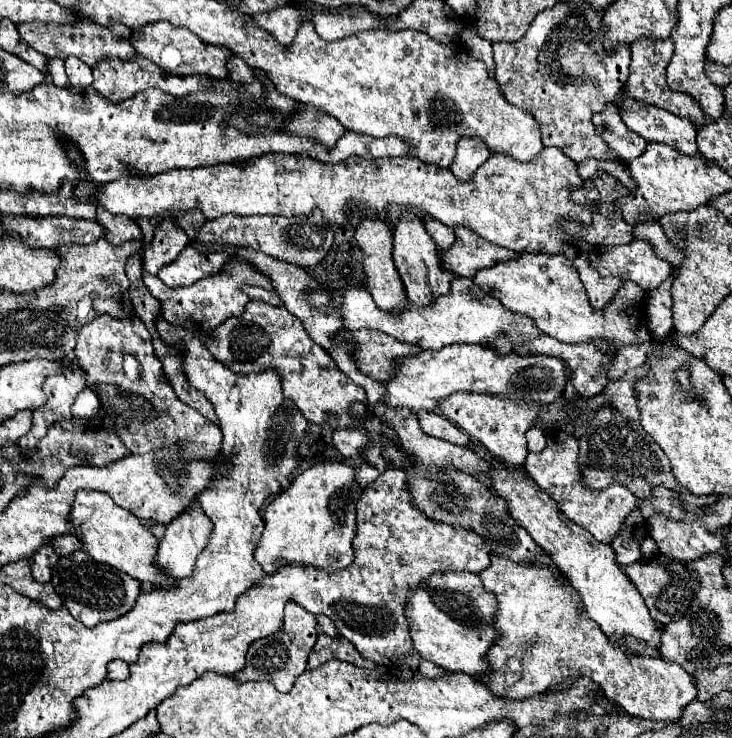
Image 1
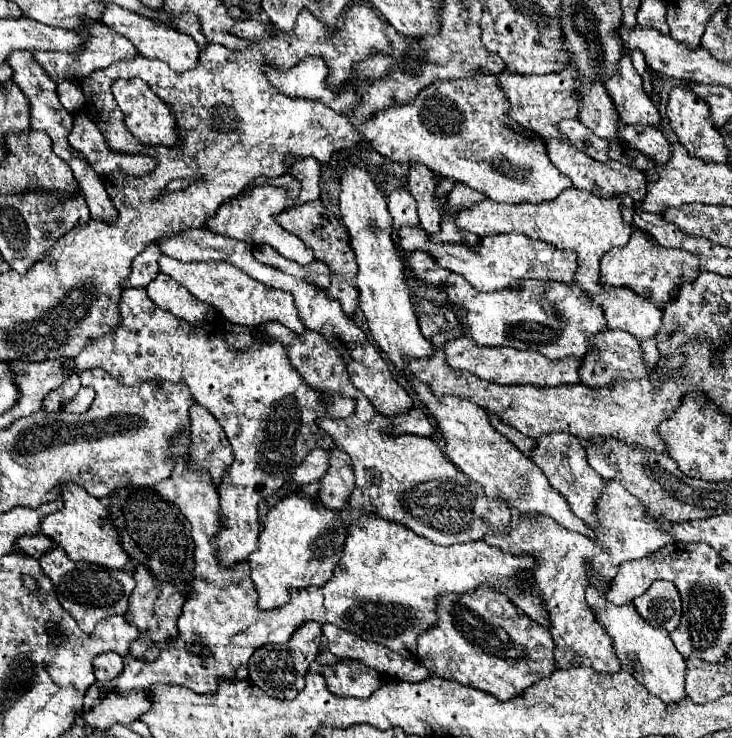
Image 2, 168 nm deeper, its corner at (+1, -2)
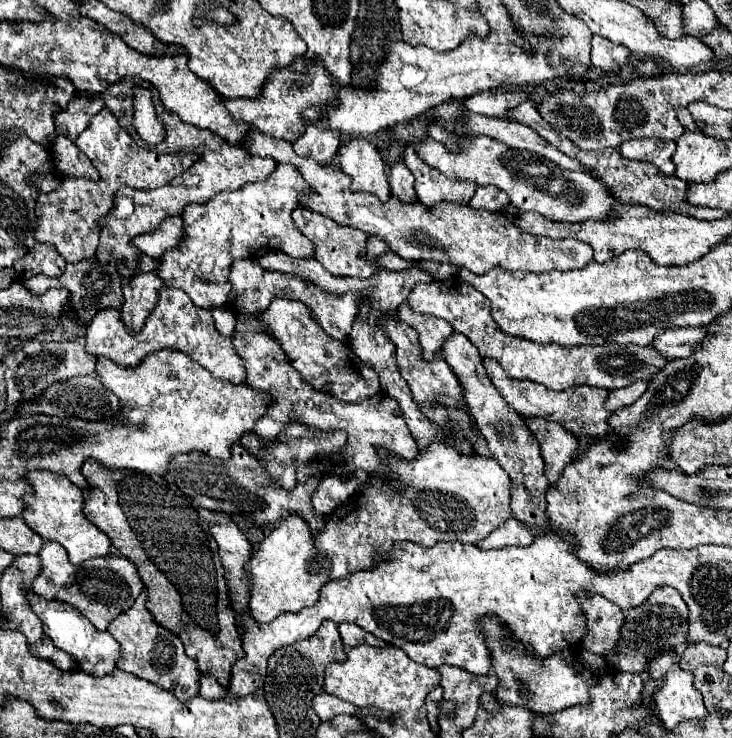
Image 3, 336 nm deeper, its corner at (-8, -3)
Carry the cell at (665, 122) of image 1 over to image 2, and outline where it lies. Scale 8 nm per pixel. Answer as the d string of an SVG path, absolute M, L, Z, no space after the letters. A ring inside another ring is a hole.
M630 55L618 61L618 71L604 83L608 95L612 97L622 123L626 125L658 125L662 119L652 99L642 87L642 77L636 73Z

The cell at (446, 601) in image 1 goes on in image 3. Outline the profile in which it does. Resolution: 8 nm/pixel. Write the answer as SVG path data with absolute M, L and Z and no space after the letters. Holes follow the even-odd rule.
M491 614L479 620L479 628L483 630L481 634L487 650L491 652L493 672L499 678L495 696L501 702L511 706L523 706L535 714L551 714L573 704L589 702L589 688L595 684L595 674L577 660L577 654L571 648L563 648L547 658L541 658L531 652L527 644L515 640L515 636L511 636L511 630L507 626L503 628L503 624L499 624L499 618ZM521 688L525 688L527 692L521 692Z

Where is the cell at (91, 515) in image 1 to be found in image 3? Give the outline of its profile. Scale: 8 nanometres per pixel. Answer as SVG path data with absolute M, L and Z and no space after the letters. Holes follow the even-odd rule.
M29 472L27 474L31 482L31 490L23 496L25 510L23 510L23 520L31 526L33 532L37 532L43 540L59 542L67 554L71 564L81 564L91 558L101 558L113 552L111 540L95 526L89 522L85 516L85 494L81 488L77 488L67 476L51 474L51 472Z

